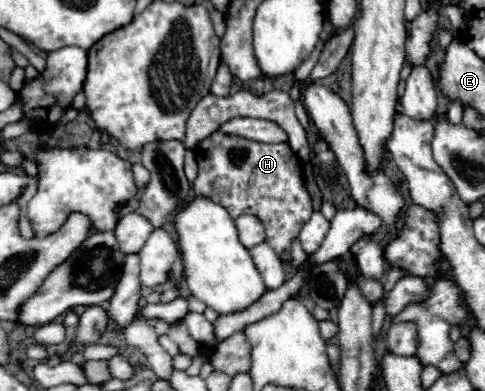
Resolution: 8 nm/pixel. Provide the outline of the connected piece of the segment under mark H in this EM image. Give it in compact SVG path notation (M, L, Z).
M214 132L198 144L196 162L198 178L192 184L196 196L206 196L224 206L232 218L238 218L244 212L260 218L266 230L266 242L284 262L290 262L290 244L298 238L302 226L314 212L302 180L300 160L290 144L264 144Z

